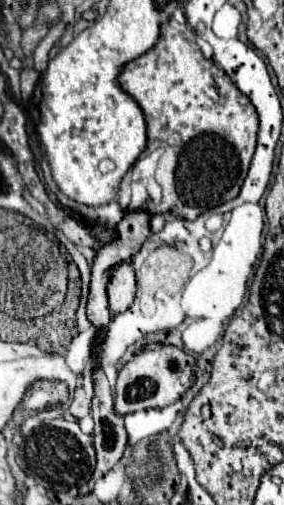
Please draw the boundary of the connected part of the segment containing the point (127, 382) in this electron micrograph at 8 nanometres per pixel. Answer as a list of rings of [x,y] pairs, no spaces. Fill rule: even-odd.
[[[163,346],[159,350],[145,350],[135,354],[117,376],[115,386],[115,412],[125,416],[137,410],[165,408],[179,400],[185,390],[195,382],[195,360],[175,346]]]

